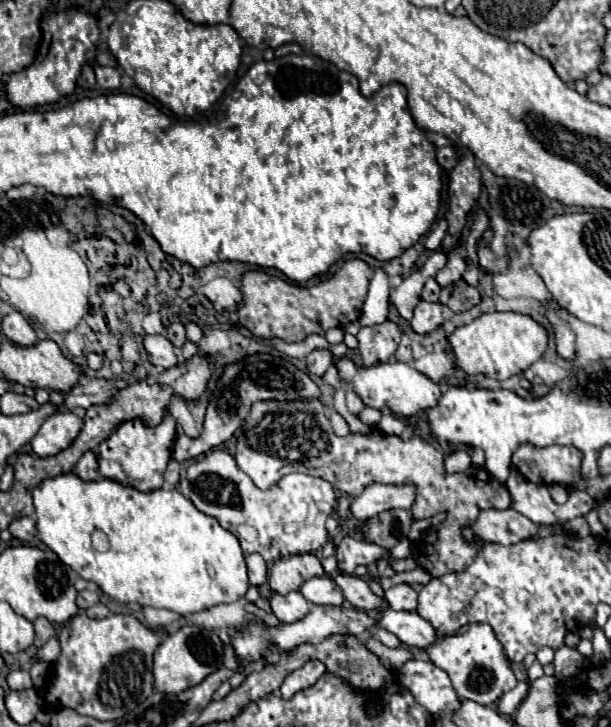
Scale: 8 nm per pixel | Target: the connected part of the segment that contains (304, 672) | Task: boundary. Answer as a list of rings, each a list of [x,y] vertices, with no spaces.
[[[310,661],[310,663],[306,663],[304,667],[292,671],[292,673],[284,679],[284,683],[282,683],[282,687],[280,687],[282,697],[284,697],[284,699],[292,699],[294,693],[298,693],[298,691],[302,691],[302,689],[306,689],[306,687],[312,687],[324,673],[326,673],[326,667],[324,667],[324,663],[320,663],[320,661]]]

